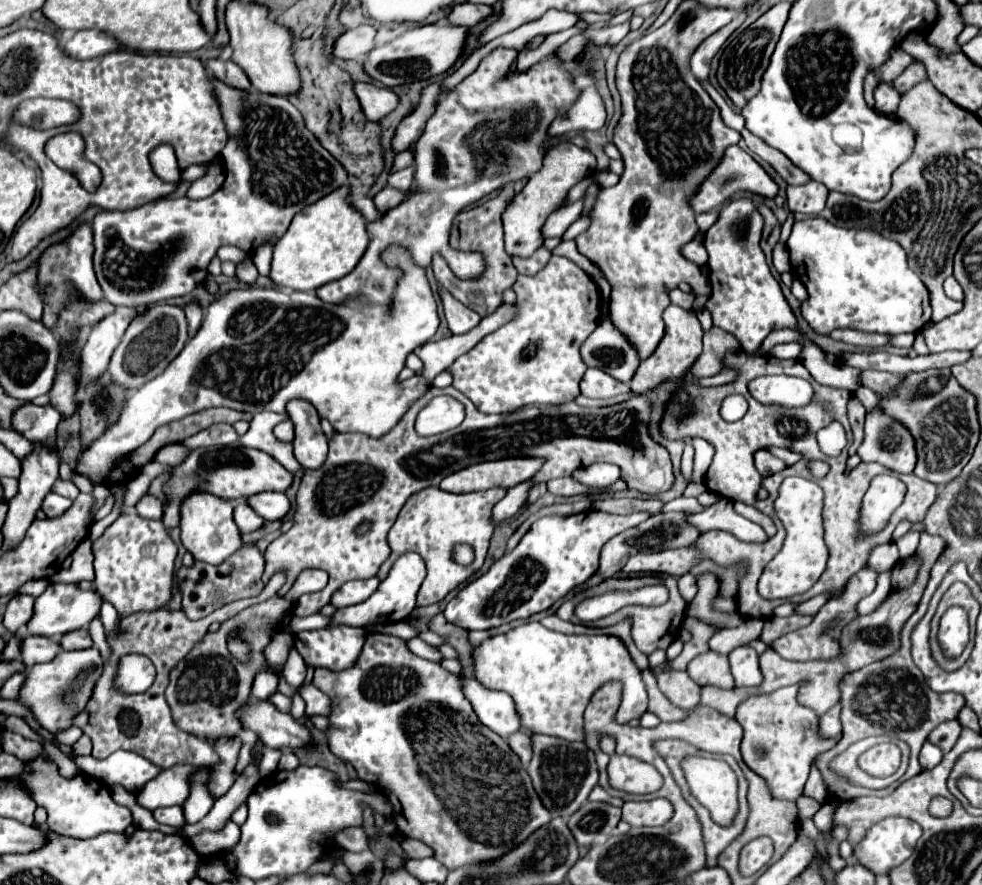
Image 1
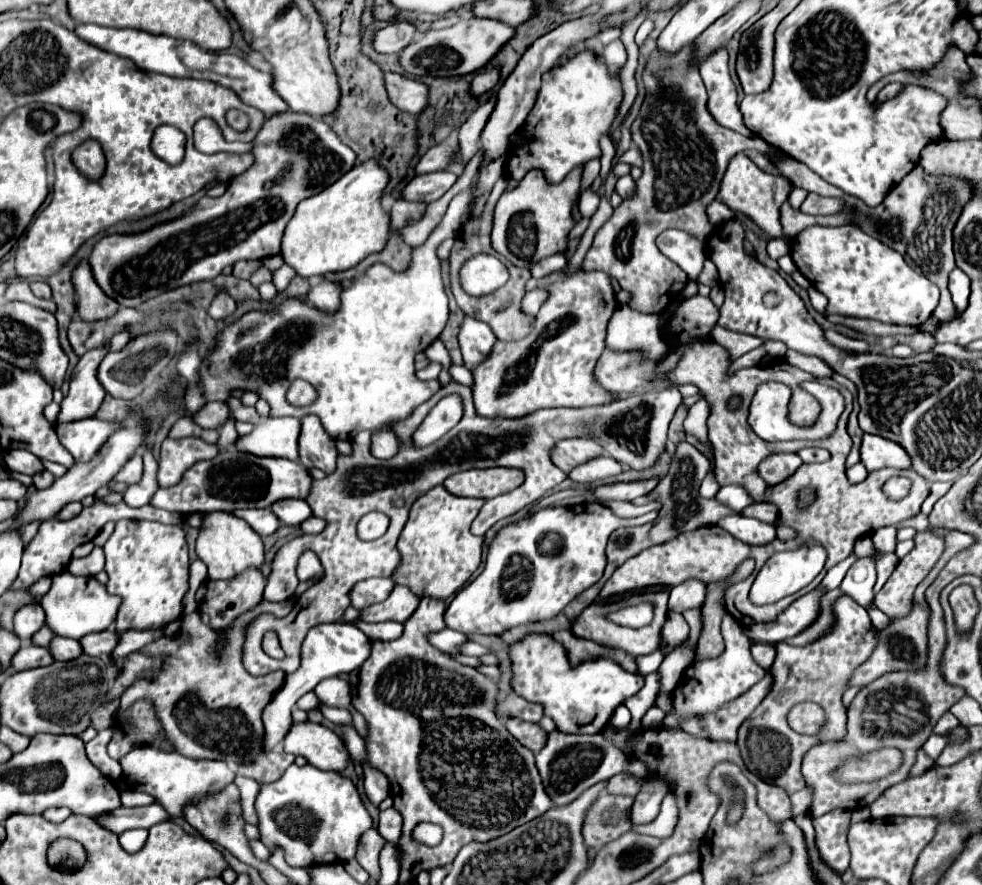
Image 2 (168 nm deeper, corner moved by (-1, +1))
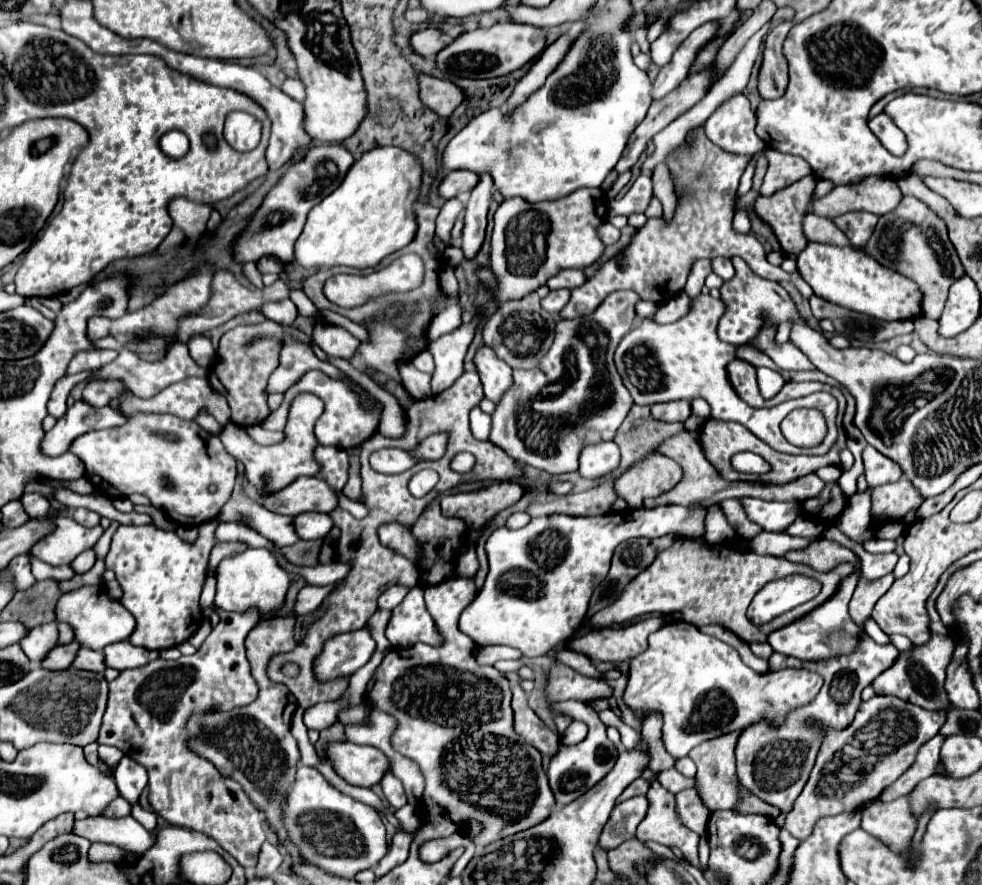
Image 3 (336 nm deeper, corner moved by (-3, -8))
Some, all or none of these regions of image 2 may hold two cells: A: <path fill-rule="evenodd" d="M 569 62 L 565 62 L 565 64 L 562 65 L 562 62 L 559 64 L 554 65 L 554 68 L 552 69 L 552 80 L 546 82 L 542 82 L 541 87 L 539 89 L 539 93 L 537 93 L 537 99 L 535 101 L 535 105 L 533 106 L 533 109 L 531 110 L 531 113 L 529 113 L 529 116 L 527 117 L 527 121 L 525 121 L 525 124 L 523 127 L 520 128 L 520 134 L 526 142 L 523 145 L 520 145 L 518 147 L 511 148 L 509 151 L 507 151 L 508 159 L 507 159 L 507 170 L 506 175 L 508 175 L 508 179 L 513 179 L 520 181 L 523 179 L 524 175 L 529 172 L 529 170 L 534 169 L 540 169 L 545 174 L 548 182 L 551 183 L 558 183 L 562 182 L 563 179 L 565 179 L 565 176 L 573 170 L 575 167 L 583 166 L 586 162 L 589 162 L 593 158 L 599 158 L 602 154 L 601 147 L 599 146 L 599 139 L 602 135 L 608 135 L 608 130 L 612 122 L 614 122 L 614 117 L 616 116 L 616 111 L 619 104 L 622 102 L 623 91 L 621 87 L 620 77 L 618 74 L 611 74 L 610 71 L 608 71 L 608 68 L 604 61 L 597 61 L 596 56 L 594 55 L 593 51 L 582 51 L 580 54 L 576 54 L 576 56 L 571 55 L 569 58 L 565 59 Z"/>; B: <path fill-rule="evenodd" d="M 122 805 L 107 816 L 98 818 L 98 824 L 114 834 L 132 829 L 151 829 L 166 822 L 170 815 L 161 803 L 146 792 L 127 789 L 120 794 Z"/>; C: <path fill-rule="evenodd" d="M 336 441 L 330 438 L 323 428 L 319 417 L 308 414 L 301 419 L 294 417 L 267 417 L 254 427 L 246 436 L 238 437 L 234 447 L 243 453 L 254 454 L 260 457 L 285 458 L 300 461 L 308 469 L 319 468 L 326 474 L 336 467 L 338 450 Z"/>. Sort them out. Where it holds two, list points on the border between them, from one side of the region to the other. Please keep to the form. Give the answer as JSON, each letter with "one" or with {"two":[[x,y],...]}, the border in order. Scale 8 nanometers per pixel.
{"A":"one","B":{"two":[[155,801],[134,807],[122,805]]},"C":{"two":[[300,419],[299,433],[297,435],[299,460]]}}

